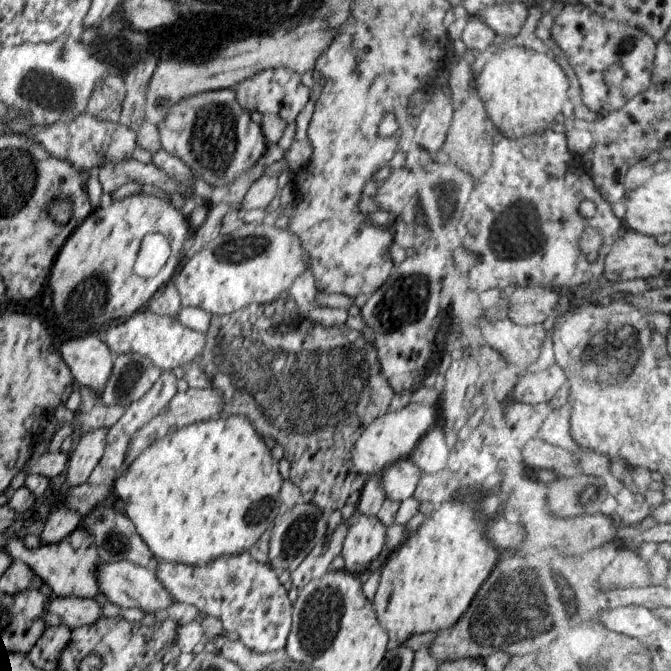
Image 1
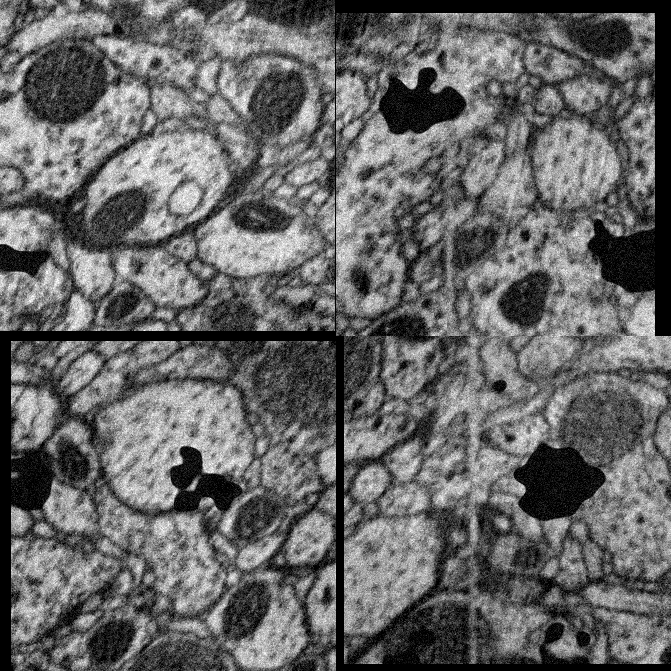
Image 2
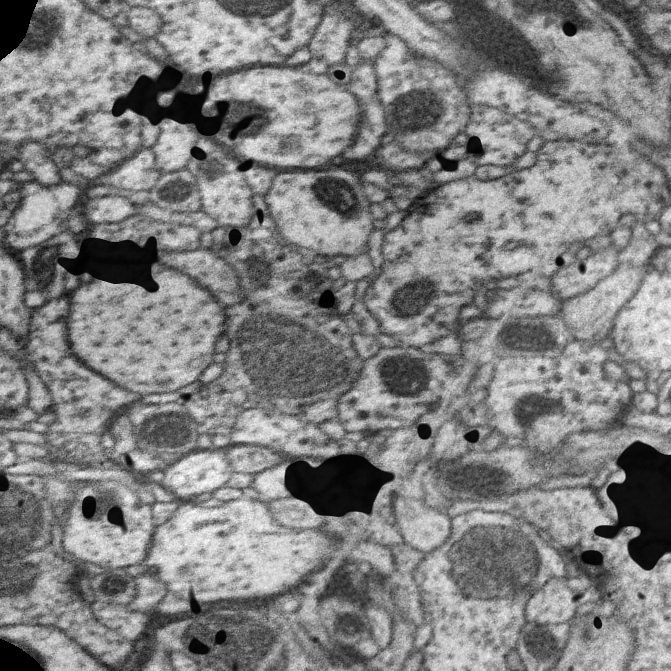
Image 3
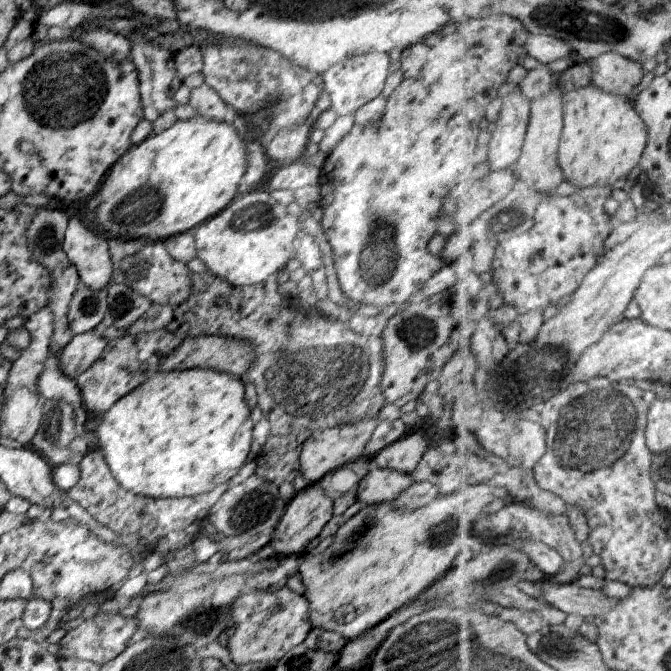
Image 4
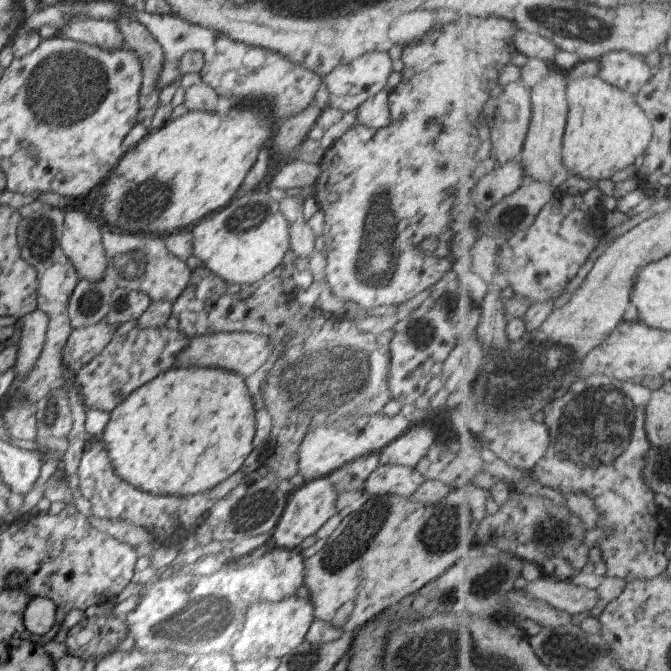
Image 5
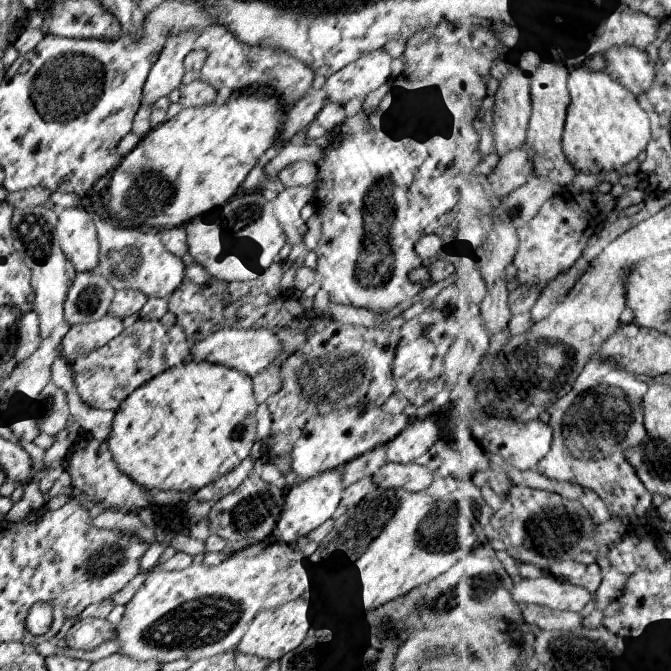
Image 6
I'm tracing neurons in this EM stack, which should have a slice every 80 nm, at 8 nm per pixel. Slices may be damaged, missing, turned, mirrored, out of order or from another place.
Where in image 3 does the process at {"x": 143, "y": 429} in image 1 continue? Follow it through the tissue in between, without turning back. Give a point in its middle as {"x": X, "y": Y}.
{"x": 203, "y": 266}

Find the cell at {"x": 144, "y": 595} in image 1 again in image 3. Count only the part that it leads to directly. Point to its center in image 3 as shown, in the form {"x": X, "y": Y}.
{"x": 0, "y": 273}

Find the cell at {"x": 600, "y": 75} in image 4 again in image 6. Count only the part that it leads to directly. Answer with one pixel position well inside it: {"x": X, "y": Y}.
{"x": 629, "y": 65}

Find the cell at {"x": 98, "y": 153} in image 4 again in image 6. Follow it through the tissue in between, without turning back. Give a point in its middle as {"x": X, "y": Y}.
{"x": 55, "y": 122}

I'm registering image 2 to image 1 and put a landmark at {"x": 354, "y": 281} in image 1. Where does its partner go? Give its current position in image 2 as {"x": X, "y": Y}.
{"x": 354, "y": 302}

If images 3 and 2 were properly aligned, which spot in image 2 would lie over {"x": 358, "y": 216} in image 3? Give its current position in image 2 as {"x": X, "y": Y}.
{"x": 285, "y": 220}

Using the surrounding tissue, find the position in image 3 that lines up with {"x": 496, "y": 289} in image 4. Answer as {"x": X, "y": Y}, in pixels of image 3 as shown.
{"x": 494, "y": 388}

